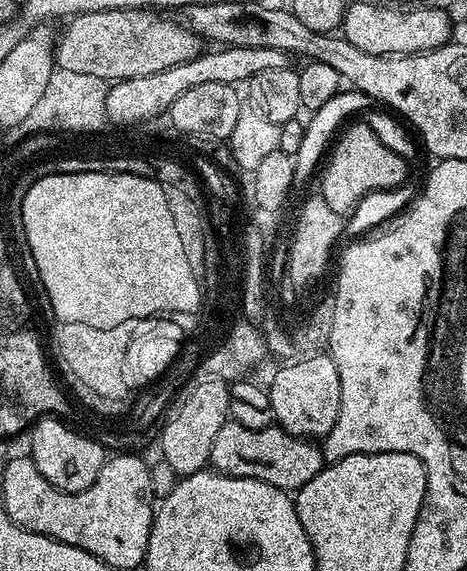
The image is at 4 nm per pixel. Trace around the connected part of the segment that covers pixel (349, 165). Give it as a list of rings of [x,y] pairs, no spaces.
[[[352,125],[344,134],[342,133],[335,138],[334,144],[327,154],[326,164],[322,169],[322,172],[324,171],[324,178],[320,181],[320,190],[318,190],[318,193],[319,196],[324,197],[326,206],[330,207],[331,211],[348,215],[352,213],[364,196],[368,196],[372,192],[396,189],[404,185],[406,181],[404,176],[408,173],[408,165],[368,125]]]

